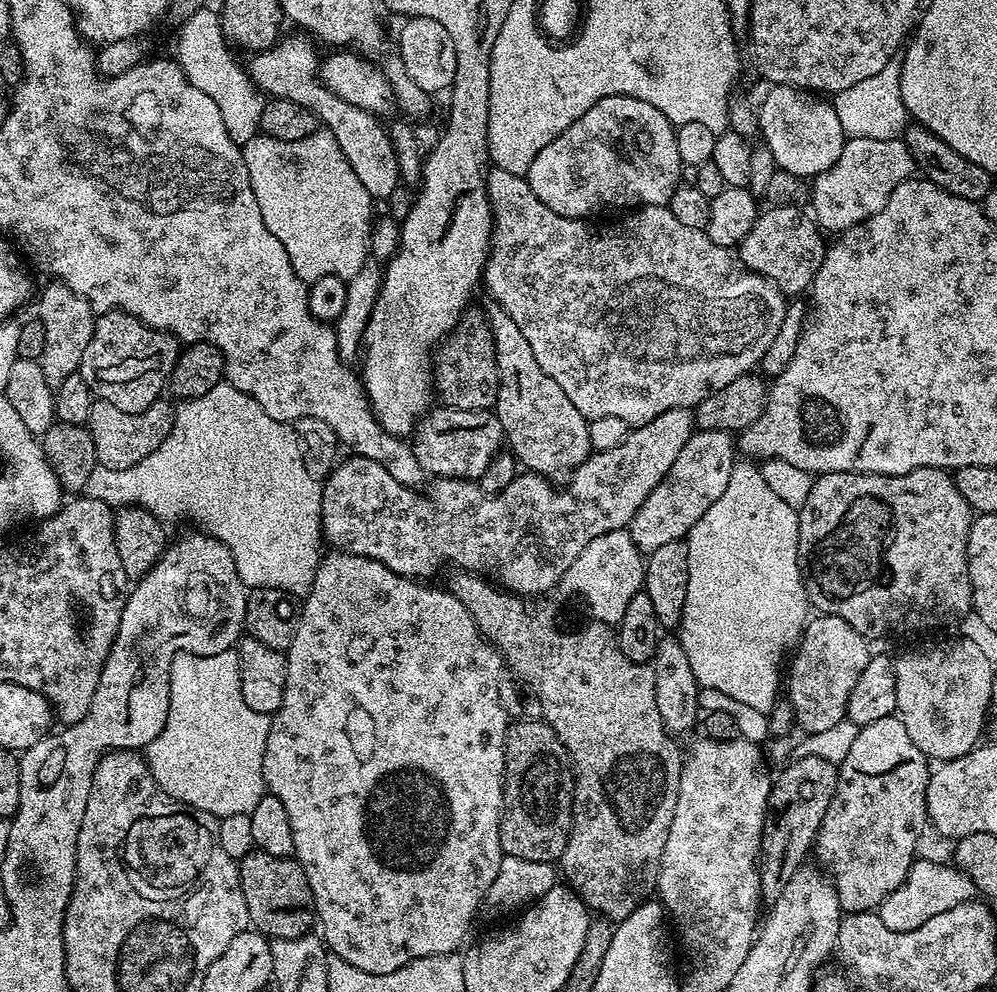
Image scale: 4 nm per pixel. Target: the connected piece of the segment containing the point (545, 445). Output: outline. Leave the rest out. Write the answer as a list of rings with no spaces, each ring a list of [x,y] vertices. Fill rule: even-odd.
[[[492,302],[489,305],[486,315],[490,330],[494,334],[494,354],[498,358],[498,398],[494,411],[504,431],[507,447],[527,471],[549,478],[567,477],[592,452],[589,420],[581,414],[578,406],[574,406],[574,402],[570,402],[570,398],[566,398],[566,390],[562,390],[562,386],[558,386],[558,382],[554,382],[554,378],[550,378],[550,374],[546,374],[542,366],[538,366],[534,349],[530,347],[530,342],[526,342],[522,330],[518,330],[514,318],[506,314],[501,304]]]

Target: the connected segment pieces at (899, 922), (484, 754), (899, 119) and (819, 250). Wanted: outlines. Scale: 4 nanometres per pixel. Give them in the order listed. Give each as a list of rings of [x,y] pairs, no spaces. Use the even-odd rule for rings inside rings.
[[[920,859],[913,863],[902,886],[898,886],[898,890],[894,890],[887,896],[878,909],[882,922],[892,932],[918,930],[918,926],[922,926],[922,922],[930,922],[930,918],[934,918],[937,914],[942,914],[954,906],[965,904],[967,900],[971,900],[977,895],[972,879],[959,868],[951,863],[948,864],[939,864],[936,860]]]
[[[332,550],[321,559],[320,565],[316,567],[314,582],[310,586],[308,595],[303,597],[301,606],[298,608],[298,615],[295,617],[295,627],[292,630],[292,640],[286,651],[286,686],[282,694],[280,708],[271,717],[268,725],[268,737],[266,738],[266,750],[262,758],[262,770],[264,771],[265,789],[286,810],[286,815],[290,817],[290,834],[294,834],[294,859],[302,866],[306,874],[306,882],[310,882],[312,891],[312,901],[316,903],[316,918],[322,939],[331,955],[342,958],[350,962],[358,970],[366,970],[366,974],[390,974],[410,962],[427,956],[450,956],[457,951],[456,948],[468,936],[468,927],[472,924],[472,919],[476,916],[480,904],[485,903],[490,886],[494,886],[494,878],[498,878],[498,866],[504,860],[505,855],[500,841],[500,826],[502,823],[502,813],[506,807],[504,803],[504,736],[508,733],[510,717],[504,713],[502,706],[498,702],[498,682],[502,679],[502,661],[500,653],[484,635],[478,630],[470,610],[458,602],[451,592],[440,588],[427,588],[427,583],[410,576],[399,576],[394,574],[382,562],[371,560],[365,556],[356,556],[352,552],[341,552]]]
[[[899,63],[888,64],[881,72],[874,74],[874,78],[866,78],[857,82],[855,86],[850,86],[850,90],[835,93],[834,107],[838,114],[838,122],[842,122],[845,137],[883,140],[903,137],[909,127],[910,117],[902,102]]]
[[[773,204],[765,209],[765,212],[763,209],[757,215],[754,226],[750,226],[750,234],[740,240],[738,259],[747,271],[765,276],[767,280],[778,285],[785,297],[799,297],[811,289],[814,274],[818,274],[822,266],[826,251],[825,233],[803,207]]]

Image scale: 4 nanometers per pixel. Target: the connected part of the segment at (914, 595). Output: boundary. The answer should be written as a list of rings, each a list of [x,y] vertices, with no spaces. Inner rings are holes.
[[[919,468],[904,476],[879,476],[873,472],[825,472],[817,475],[810,486],[806,502],[798,509],[798,562],[800,578],[809,605],[817,613],[837,616],[850,622],[866,638],[888,636],[891,632],[928,632],[931,628],[948,628],[972,612],[972,587],[968,569],[968,535],[974,519],[972,507],[958,494],[953,473],[942,468]]]

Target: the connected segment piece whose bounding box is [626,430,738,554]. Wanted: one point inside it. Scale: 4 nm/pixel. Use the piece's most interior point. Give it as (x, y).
(694, 483)

